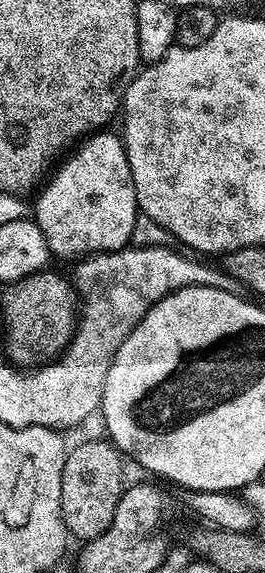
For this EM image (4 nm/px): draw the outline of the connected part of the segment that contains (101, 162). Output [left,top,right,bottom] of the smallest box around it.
[33,131,137,259]

